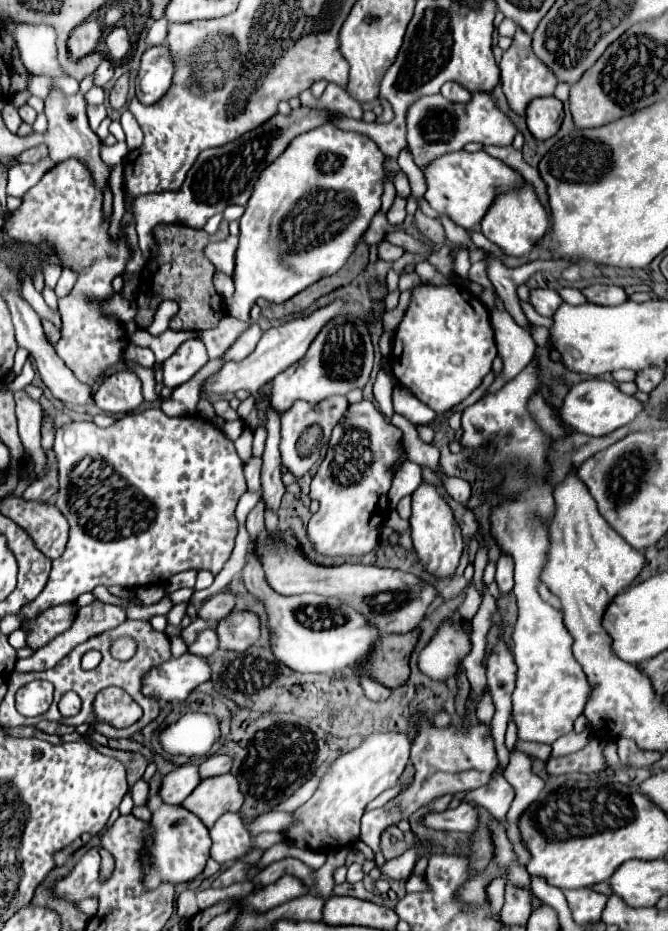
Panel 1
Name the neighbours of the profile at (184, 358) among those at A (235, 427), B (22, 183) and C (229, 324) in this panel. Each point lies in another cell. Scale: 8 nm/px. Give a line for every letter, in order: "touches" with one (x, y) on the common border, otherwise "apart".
A: apart
B: apart
C: touches (205, 347)

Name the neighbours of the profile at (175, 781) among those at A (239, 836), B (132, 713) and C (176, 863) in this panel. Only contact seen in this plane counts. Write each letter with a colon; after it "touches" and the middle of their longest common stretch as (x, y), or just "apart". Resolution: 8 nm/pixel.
A: apart
B: apart
C: touches (161, 796)

